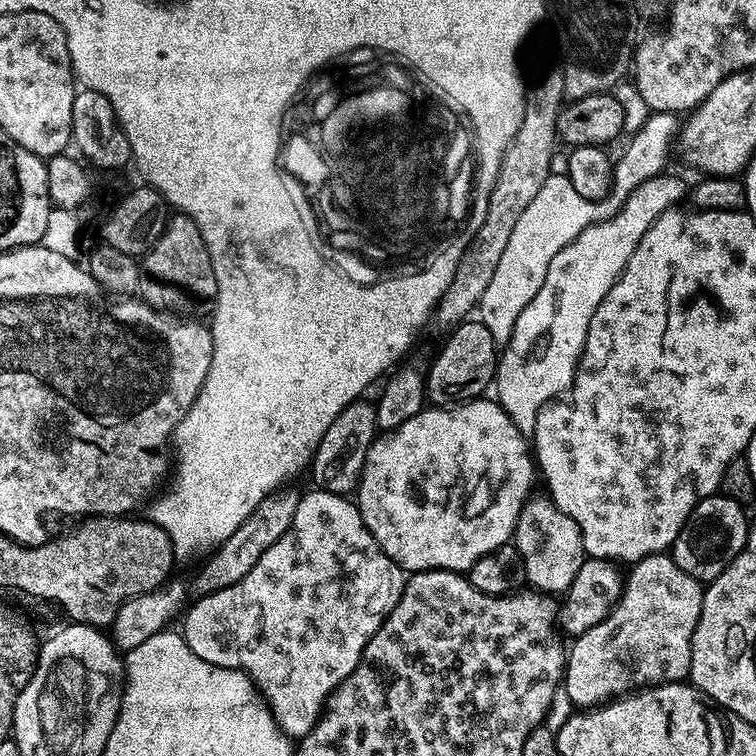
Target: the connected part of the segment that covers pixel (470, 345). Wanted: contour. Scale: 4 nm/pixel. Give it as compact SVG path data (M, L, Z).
M468 318L453 328L456 329L449 334L432 365L426 368L426 396L436 406L455 406L483 397L496 378L498 346L484 323L478 318Z

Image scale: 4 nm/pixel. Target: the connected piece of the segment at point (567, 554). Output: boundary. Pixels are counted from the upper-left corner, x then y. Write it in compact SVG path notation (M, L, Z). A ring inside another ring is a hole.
M547 494L529 495L520 508L516 519L516 528L512 531L512 540L522 561L522 572L528 575L533 589L544 594L565 593L571 588L582 562L586 559L582 534L566 514L556 509L556 503Z

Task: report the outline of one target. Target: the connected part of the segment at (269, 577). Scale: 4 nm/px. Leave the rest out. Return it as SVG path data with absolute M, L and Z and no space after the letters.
M323 490L311 491L297 499L296 509L288 528L264 551L262 558L258 558L258 562L254 562L254 566L249 572L238 582L225 588L219 588L216 592L210 592L207 596L199 597L195 601L197 604L185 614L184 628L182 627L184 641L187 642L191 652L198 654L198 658L218 665L220 668L250 670L261 697L268 701L268 706L272 709L272 717L276 719L277 726L289 738L303 738L315 726L332 691L339 686L341 680L346 679L356 669L368 640L378 630L378 626L387 616L388 611L400 601L400 592L404 588L406 579L401 568L378 547L376 539L369 534L368 528L362 522L355 503L347 495L339 496Z

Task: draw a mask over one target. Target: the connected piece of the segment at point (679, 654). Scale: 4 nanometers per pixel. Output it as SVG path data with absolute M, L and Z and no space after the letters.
M657 554L655 556L643 556L641 560L635 561L631 565L632 573L627 573L626 583L622 588L622 595L616 601L614 607L609 611L603 620L599 620L590 630L586 630L579 636L575 637L573 648L566 656L566 667L564 670L564 679L562 681L562 692L568 695L568 700L572 704L577 704L577 709L591 710L599 705L607 704L610 700L615 700L621 696L627 696L635 693L637 690L647 689L649 686L658 684L675 684L683 681L692 670L692 639L694 638L694 630L698 626L698 618L702 610L702 602L704 601L704 588L701 581L690 578L690 574L686 574L686 570L682 570L672 560L671 555Z

